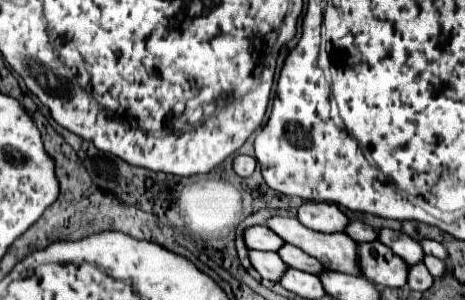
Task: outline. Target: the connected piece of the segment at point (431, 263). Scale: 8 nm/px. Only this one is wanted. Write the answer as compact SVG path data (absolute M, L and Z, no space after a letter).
M427 255L427 257L425 257L425 267L431 271L431 275L433 275L433 277L443 275L443 271L445 271L443 261L441 261L441 259L437 259L437 257L433 257L433 255Z

